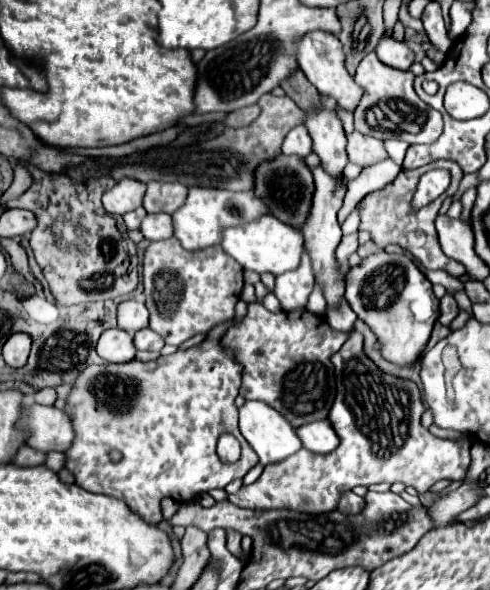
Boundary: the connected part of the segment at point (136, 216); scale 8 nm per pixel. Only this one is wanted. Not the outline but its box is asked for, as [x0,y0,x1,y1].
[123,207,147,229]

